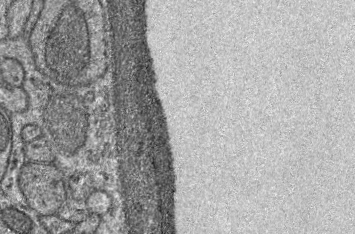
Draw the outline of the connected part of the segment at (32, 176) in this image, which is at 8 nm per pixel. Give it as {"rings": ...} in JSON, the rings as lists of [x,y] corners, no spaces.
{"rings":[[[26,162],[19,186],[28,207],[39,216],[57,215],[66,200],[64,176],[53,163]]]}

